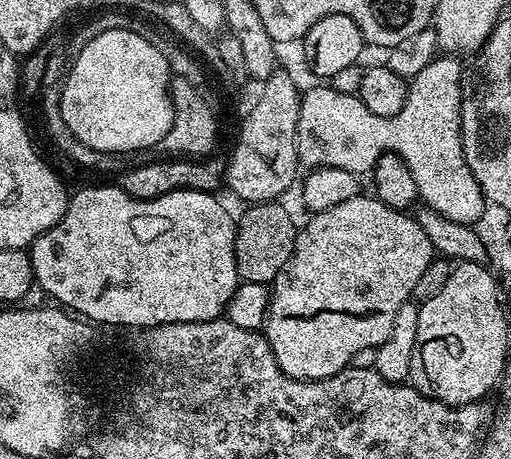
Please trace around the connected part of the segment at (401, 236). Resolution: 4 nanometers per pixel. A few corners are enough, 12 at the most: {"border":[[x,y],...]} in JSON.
{"border":[[361,193],[299,228],[262,334],[291,379],[390,337],[432,263]]}

